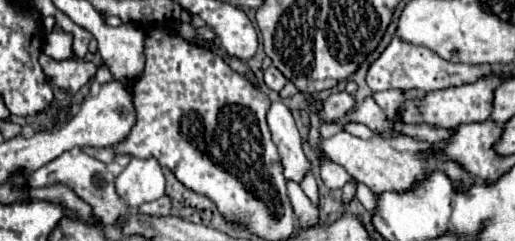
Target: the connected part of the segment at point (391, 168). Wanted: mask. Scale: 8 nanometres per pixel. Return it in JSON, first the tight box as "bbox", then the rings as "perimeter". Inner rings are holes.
{"bbox":[318,130,474,194],"perimeter":[[[340,130],[336,136],[330,138],[322,138],[318,144],[318,152],[320,152],[320,160],[330,160],[336,162],[340,166],[344,166],[344,170],[358,182],[366,184],[374,194],[386,192],[386,190],[408,190],[414,180],[424,178],[426,172],[430,170],[442,170],[446,172],[458,186],[470,186],[474,182],[474,178],[464,172],[456,162],[444,162],[444,164],[430,164],[424,150],[428,150],[432,144],[424,142],[424,140],[414,140],[408,136],[390,136],[390,138],[382,138],[382,136],[372,136],[368,140],[362,140],[358,136],[352,136],[346,130]]]}

